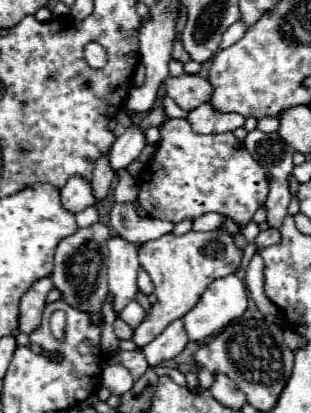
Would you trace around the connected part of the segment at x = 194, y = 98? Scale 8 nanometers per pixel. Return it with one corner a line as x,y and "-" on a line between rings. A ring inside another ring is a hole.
181,75
181,77
167,77
163,81
165,91
181,109
191,111
211,99
211,83
201,75

